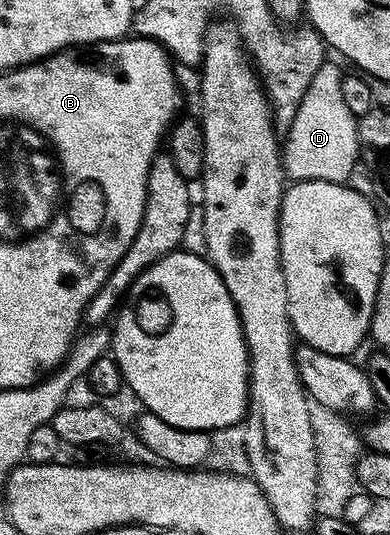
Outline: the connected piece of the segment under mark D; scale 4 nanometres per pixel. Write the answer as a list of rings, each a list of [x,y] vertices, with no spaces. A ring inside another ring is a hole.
[[[333,63],[321,67],[297,111],[292,129],[285,133],[281,156],[286,176],[292,182],[324,181],[341,185],[350,182],[350,177],[355,173],[355,164],[360,164],[359,121],[344,100],[344,76],[344,70],[339,70]]]

